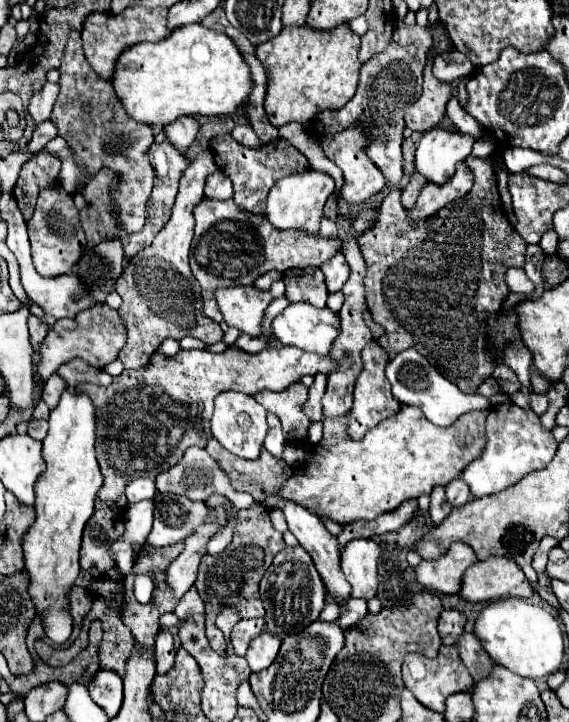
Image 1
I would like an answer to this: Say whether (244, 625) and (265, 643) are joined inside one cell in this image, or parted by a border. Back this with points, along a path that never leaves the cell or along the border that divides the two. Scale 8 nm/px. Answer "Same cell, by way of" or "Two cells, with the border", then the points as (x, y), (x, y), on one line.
Two cells, with the border (245, 657), (247, 650), (249, 649), (249, 644), (251, 644), (253, 638), (256, 638), (259, 634), (262, 634), (265, 630)

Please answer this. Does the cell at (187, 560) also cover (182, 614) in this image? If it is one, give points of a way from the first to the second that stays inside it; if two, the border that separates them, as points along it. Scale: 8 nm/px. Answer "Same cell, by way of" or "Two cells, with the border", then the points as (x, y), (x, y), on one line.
Two cells, with the border (176, 603), (179, 603), (181, 601), (181, 598), (184, 598), (185, 594), (192, 587), (194, 587)

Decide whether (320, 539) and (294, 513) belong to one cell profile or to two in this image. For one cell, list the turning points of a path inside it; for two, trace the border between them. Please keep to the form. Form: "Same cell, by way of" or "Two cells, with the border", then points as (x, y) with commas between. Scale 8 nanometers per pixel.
Same cell, by way of (305, 529)

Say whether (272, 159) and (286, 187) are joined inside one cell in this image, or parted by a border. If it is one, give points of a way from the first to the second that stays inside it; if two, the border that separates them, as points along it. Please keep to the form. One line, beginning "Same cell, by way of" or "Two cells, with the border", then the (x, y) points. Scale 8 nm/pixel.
Two cells, with the border (264, 215), (267, 196), (275, 182), (285, 178), (285, 176), (310, 169)

